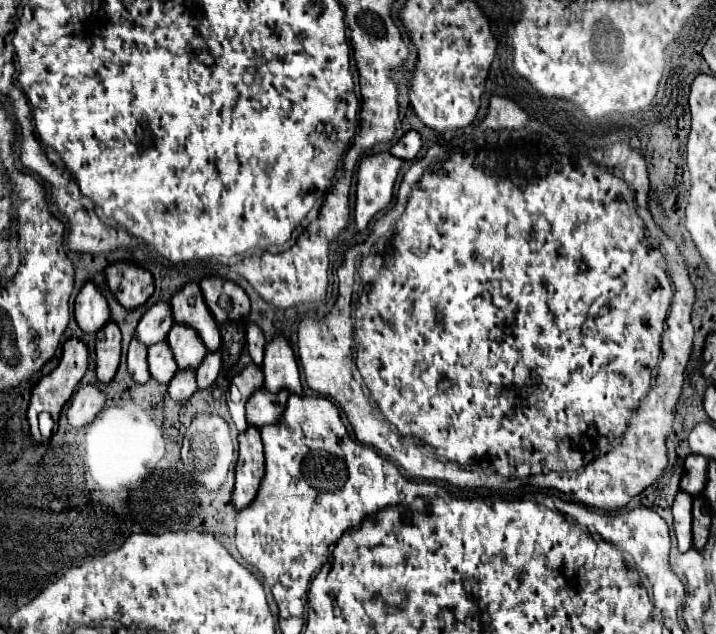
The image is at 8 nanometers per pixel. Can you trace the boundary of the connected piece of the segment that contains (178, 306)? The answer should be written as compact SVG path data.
M196 283L186 285L182 291L178 291L172 297L172 315L174 321L180 325L192 327L198 337L202 339L208 353L220 349L220 329L214 321L212 313L206 307L206 301L202 297L202 291Z

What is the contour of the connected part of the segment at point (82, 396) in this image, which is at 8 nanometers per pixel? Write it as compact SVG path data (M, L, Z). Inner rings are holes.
M84 385L80 387L74 397L72 403L66 411L68 423L74 429L82 429L86 425L90 425L94 421L94 417L100 413L102 405L104 405L106 395L96 387L96 385Z

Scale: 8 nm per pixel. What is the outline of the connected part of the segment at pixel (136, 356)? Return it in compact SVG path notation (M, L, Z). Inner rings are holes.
M136 337L130 343L130 351L128 351L128 373L130 377L138 383L144 385L150 379L148 373L148 363L146 363L146 347L142 347Z

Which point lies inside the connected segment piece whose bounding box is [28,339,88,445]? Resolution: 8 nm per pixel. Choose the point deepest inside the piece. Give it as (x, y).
(50, 393)

